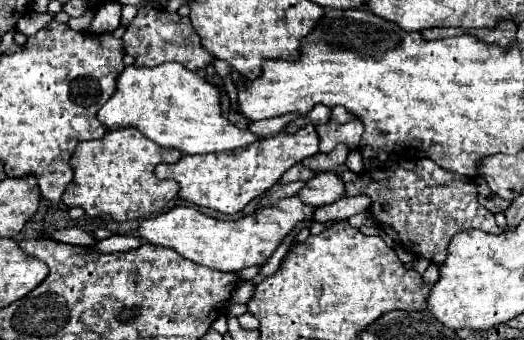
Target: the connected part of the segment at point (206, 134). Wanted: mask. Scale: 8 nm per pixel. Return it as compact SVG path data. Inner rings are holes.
M177 62L155 68L127 66L117 78L117 92L99 110L97 118L109 128L139 128L147 138L163 148L175 148L183 154L209 154L249 146L261 136L241 130L223 118L219 90L203 76L189 72Z

